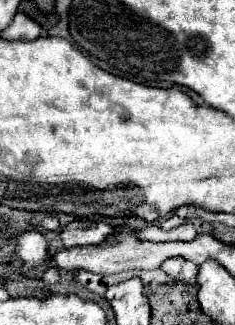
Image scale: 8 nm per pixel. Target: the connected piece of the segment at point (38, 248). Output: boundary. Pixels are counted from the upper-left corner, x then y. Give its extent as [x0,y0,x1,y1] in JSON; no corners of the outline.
[16,231,46,271]

